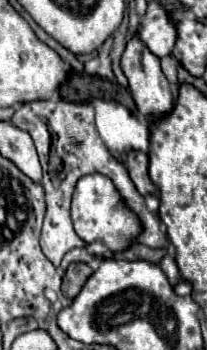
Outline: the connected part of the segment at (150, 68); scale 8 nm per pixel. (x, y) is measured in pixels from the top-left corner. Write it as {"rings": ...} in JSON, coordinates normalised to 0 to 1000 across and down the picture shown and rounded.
{"rings":[[[638,97],[638,109],[609,126],[609,143],[589,160],[589,200],[618,223],[618,246],[628,246],[628,263],[638,263],[638,280],[657,291],[667,314],[715,343],[773,337],[831,314],[841,274],[831,274],[802,217],[773,200],[773,166],[744,166],[744,154],[725,154],[725,143],[705,143],[705,131],[686,131],[686,120],[667,120],[667,97]]]}

